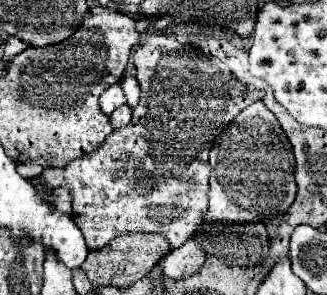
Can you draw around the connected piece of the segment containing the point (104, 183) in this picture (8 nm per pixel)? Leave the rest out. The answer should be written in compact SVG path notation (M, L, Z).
M153 34L153 36L145 38L137 46L137 50L133 54L133 60L135 60L135 68L137 68L137 80L141 84L141 100L133 110L133 120L125 128L113 130L111 136L107 136L107 140L103 140L103 144L99 148L95 148L93 152L89 152L87 156L81 156L81 158L65 164L65 166L59 166L59 168L47 168L41 174L43 184L47 184L49 188L65 184L67 190L71 192L71 196L73 196L73 222L83 232L83 238L85 238L89 250L103 248L103 246L107 246L109 240L113 240L115 236L125 234L125 232L159 232L169 240L171 248L179 248L181 244L185 244L195 234L195 230L201 226L203 216L207 214L207 188L209 188L209 164L207 164L207 160L209 160L211 144L215 142L219 132L223 132L223 128L231 122L231 118L235 118L243 108L247 108L249 104L253 104L261 98L259 90L255 90L255 88L251 90L249 86L241 84L219 58L201 52L197 46L181 44L175 38L169 38L169 36L163 36L163 34Z

